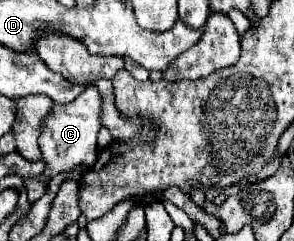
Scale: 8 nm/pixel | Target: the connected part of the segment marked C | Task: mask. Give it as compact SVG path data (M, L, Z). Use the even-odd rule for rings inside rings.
M88 86L74 102L70 104L54 104L52 112L46 116L44 126L42 126L42 134L40 134L40 152L42 152L42 160L46 162L46 168L42 172L42 180L48 182L54 174L72 170L74 166L94 166L94 160L98 156L96 152L96 136L102 128L100 124L100 94L96 90L96 86Z

